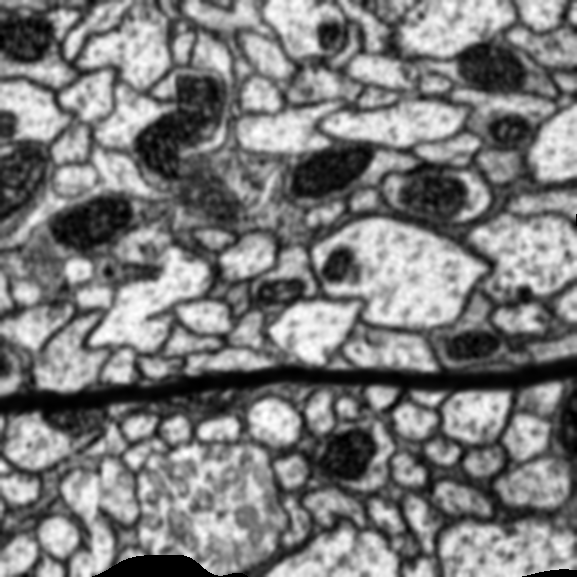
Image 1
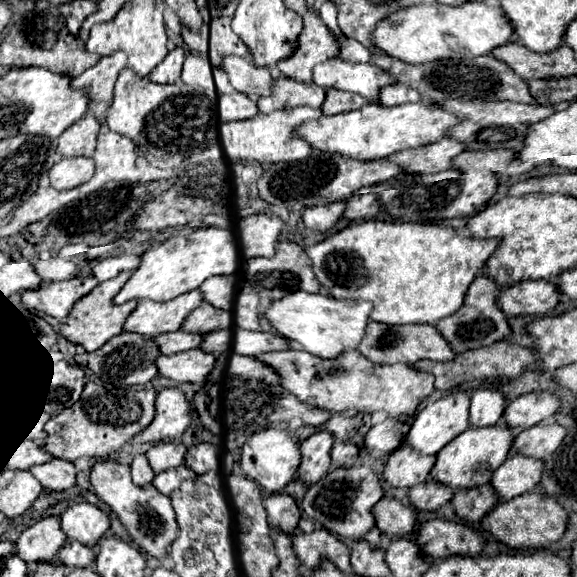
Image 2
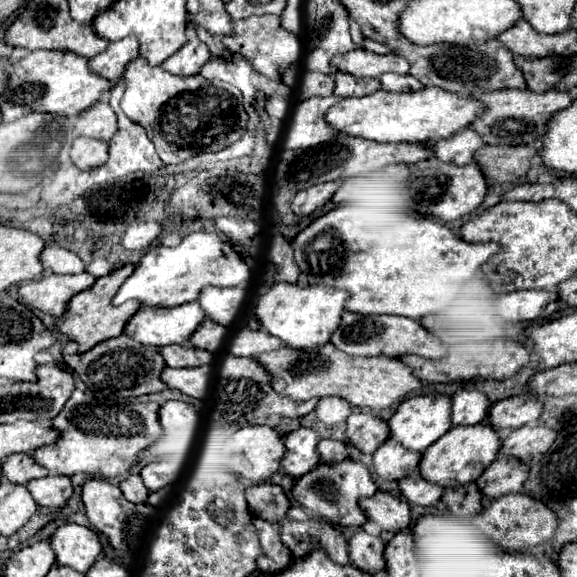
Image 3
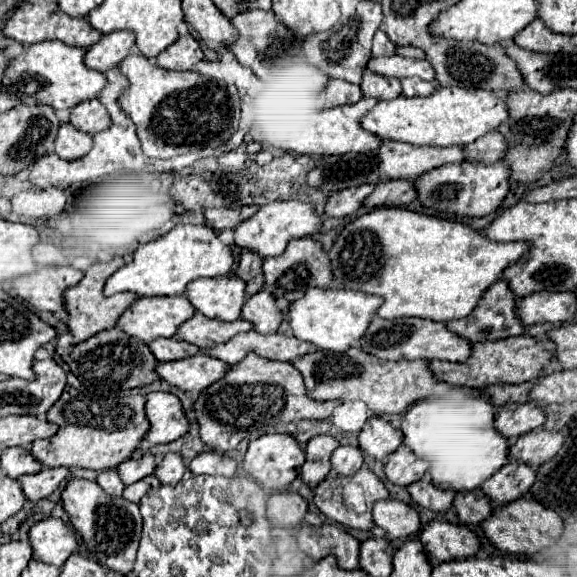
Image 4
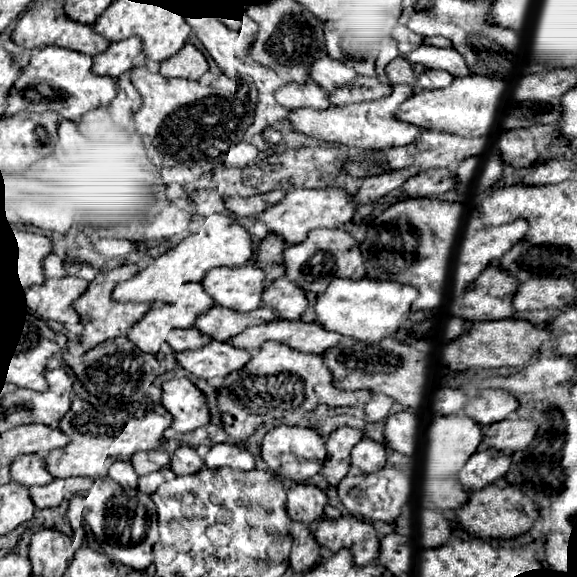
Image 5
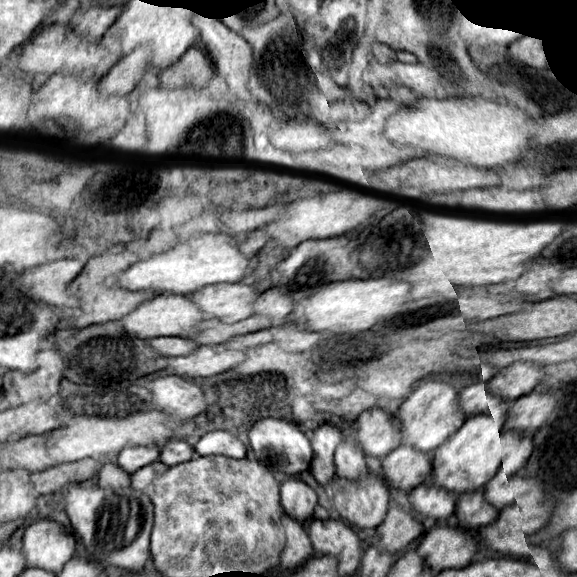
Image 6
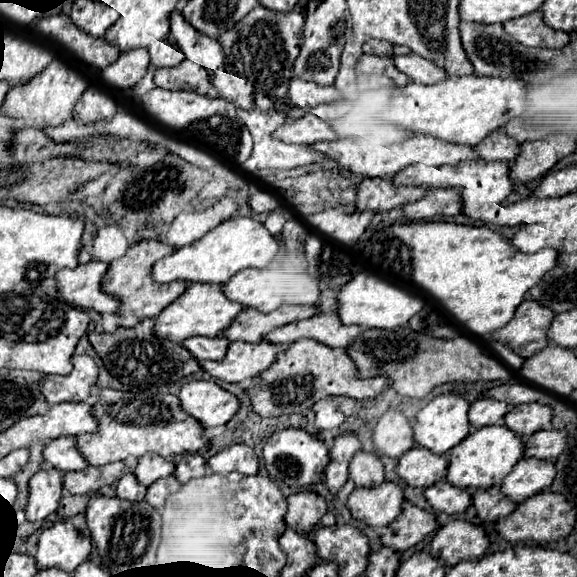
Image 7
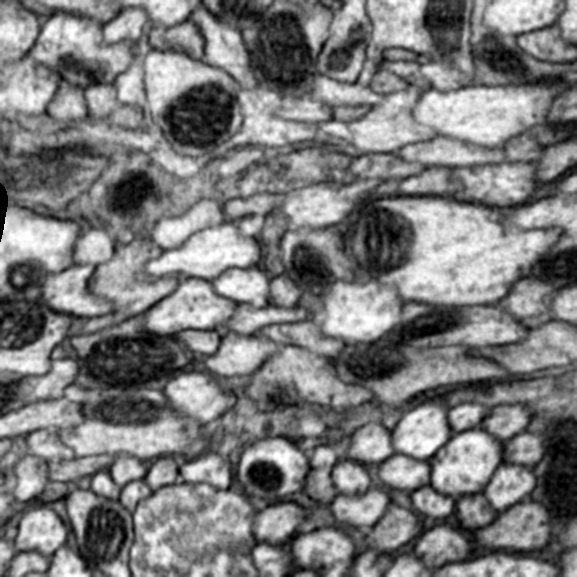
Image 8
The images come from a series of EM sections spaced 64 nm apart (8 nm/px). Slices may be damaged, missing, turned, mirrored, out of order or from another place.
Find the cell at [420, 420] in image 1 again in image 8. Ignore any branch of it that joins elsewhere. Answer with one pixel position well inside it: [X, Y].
[400, 472]

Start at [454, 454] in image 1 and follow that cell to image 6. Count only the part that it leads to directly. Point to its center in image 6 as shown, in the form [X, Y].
[432, 502]

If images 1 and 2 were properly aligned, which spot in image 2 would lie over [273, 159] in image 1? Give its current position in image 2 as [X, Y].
[241, 164]

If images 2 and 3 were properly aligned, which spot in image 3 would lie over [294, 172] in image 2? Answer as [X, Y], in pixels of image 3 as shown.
[302, 158]

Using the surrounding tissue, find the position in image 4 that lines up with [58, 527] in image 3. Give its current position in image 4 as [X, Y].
[39, 521]

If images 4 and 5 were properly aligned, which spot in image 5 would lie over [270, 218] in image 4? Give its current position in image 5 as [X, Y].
[287, 210]

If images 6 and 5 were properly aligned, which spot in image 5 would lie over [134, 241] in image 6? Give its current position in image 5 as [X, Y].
[139, 251]

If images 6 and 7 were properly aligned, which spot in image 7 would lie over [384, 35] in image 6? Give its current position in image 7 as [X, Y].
[374, 31]

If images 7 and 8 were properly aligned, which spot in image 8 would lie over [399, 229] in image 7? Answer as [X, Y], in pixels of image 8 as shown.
[387, 204]

